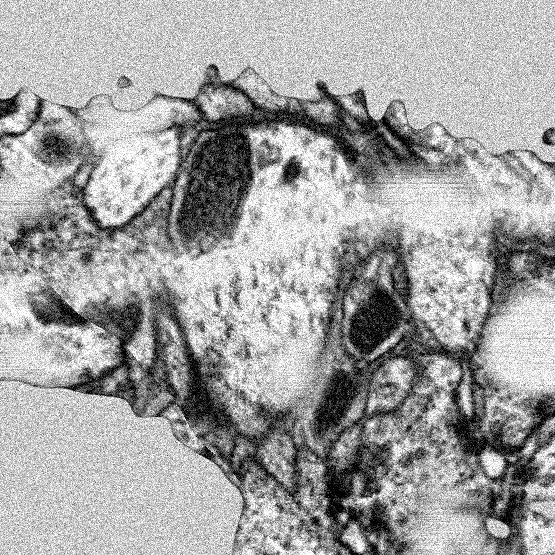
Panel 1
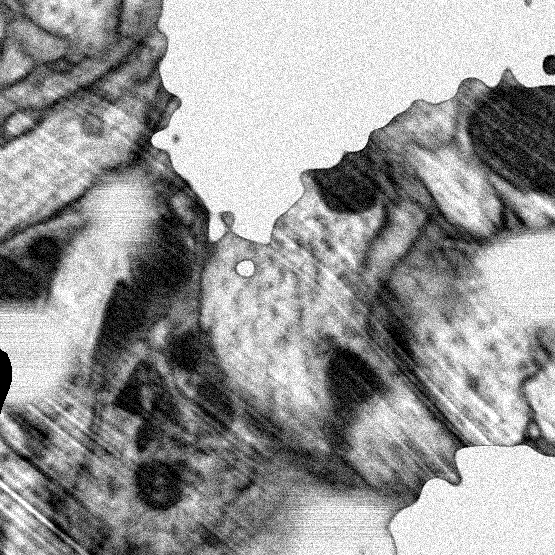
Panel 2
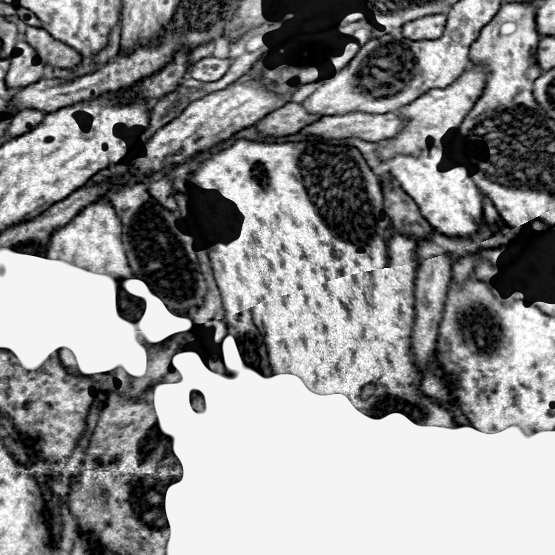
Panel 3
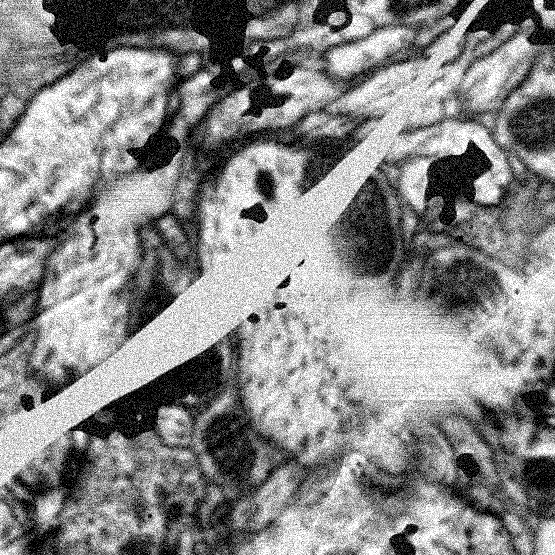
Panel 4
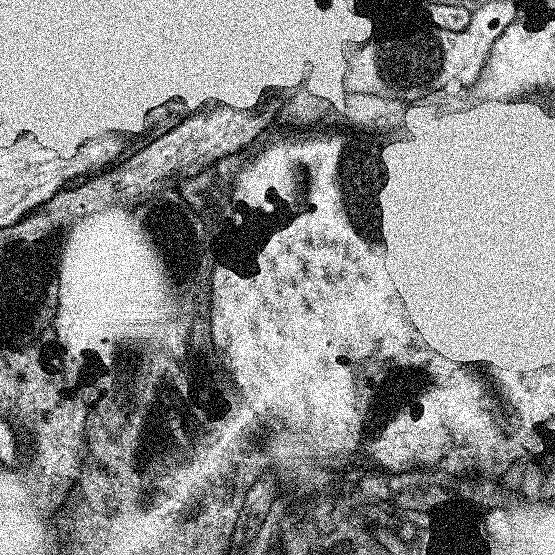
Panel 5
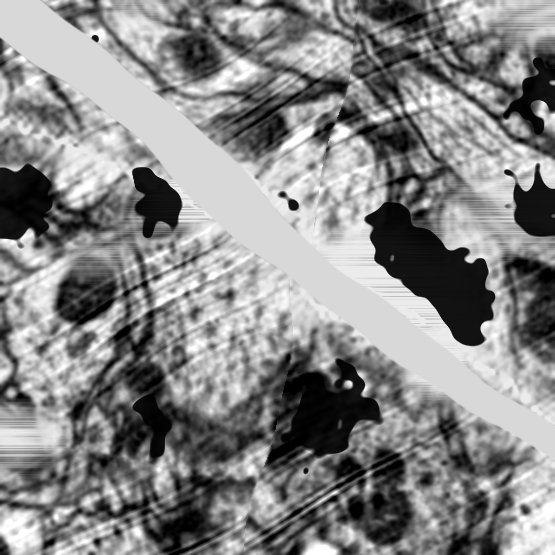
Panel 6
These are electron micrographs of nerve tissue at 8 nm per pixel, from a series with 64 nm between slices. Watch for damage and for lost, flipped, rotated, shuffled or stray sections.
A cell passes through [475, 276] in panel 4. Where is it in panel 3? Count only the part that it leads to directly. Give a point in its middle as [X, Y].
[511, 370]

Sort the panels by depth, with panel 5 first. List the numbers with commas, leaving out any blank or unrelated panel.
5, 2, 3, 6, 4, 1

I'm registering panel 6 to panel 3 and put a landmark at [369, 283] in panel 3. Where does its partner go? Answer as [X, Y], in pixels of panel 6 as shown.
[177, 266]

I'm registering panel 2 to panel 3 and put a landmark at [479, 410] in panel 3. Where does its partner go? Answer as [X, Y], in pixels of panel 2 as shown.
[438, 390]

